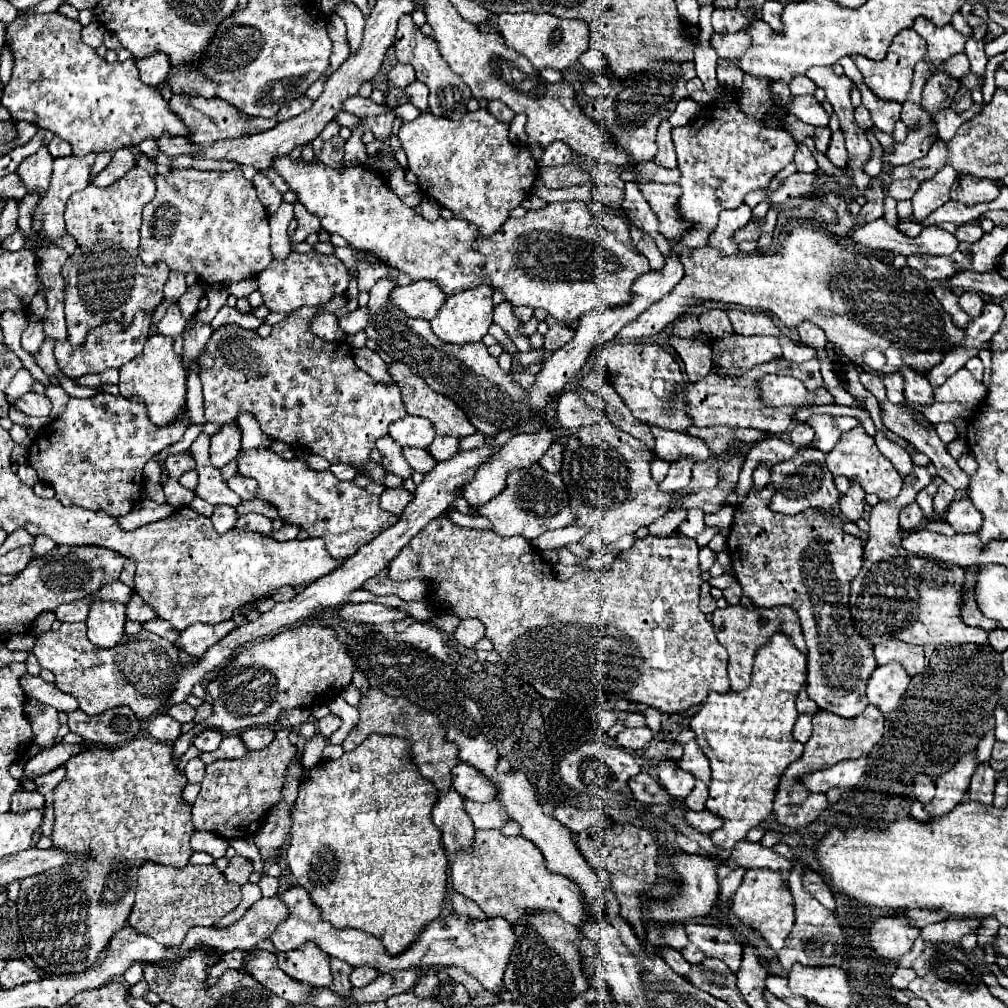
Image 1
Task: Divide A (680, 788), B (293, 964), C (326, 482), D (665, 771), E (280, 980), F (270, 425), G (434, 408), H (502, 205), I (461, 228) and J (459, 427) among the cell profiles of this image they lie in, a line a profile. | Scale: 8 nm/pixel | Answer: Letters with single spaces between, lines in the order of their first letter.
A D
B
C
E
F
G J
H
I

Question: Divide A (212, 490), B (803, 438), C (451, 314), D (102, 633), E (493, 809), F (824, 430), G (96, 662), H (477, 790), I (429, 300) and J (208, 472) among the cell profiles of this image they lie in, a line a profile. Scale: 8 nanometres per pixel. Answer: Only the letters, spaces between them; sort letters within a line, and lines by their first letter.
A J
B
C
D
E
F
G
H
I

